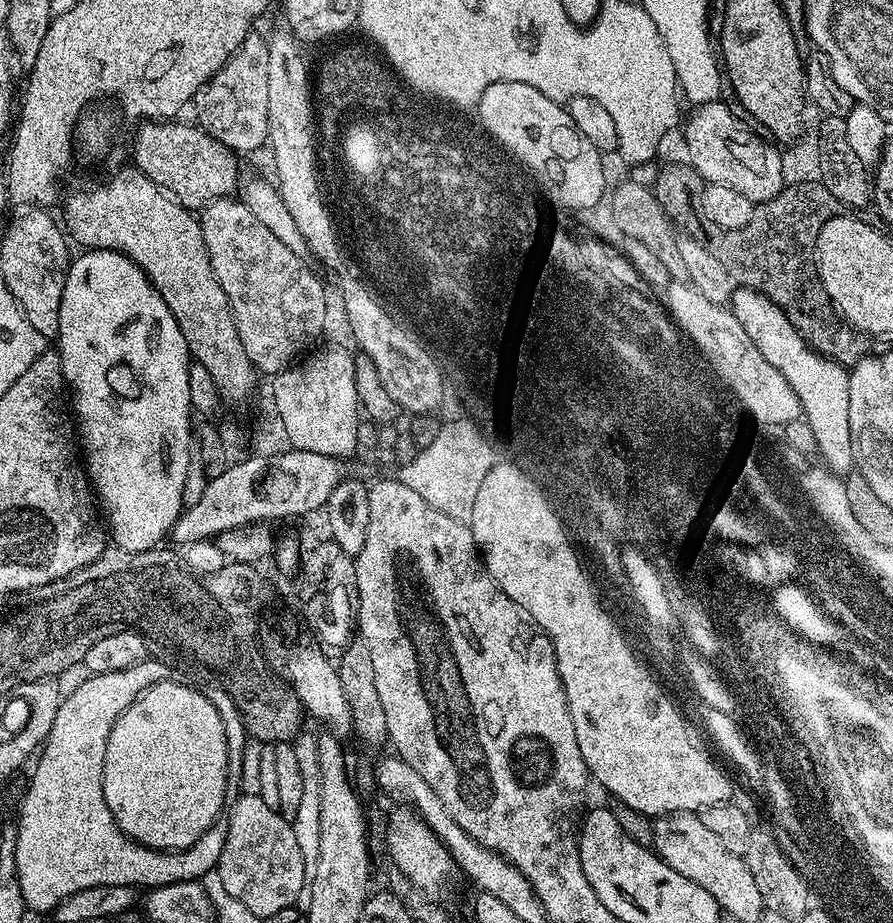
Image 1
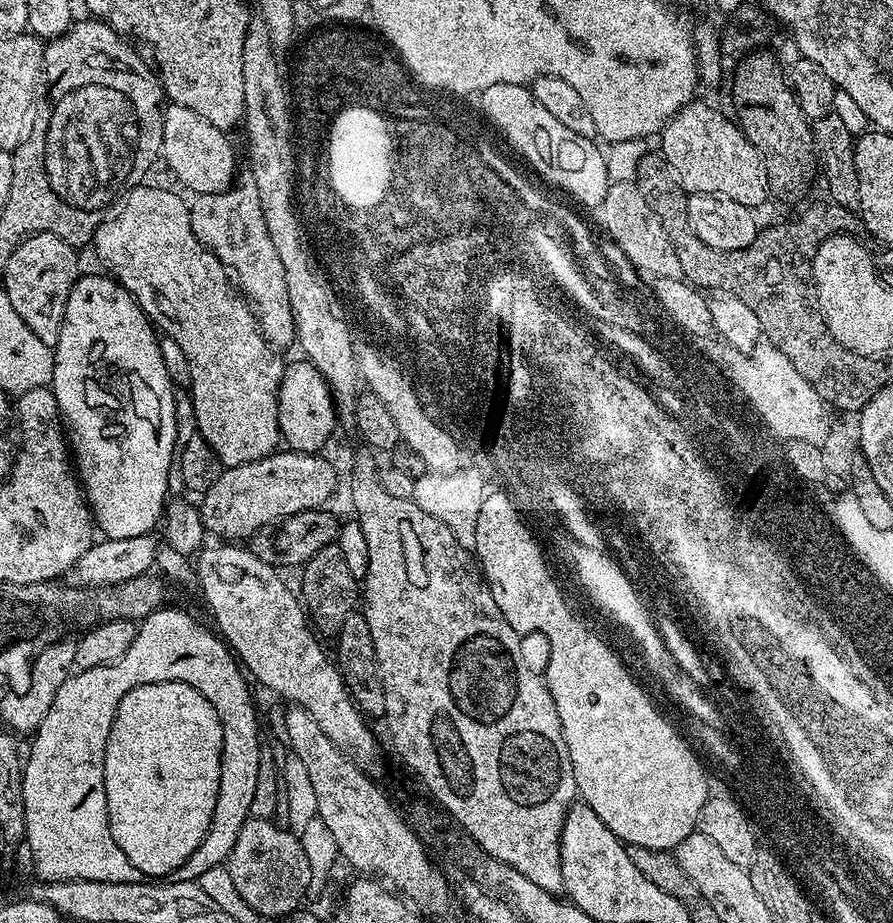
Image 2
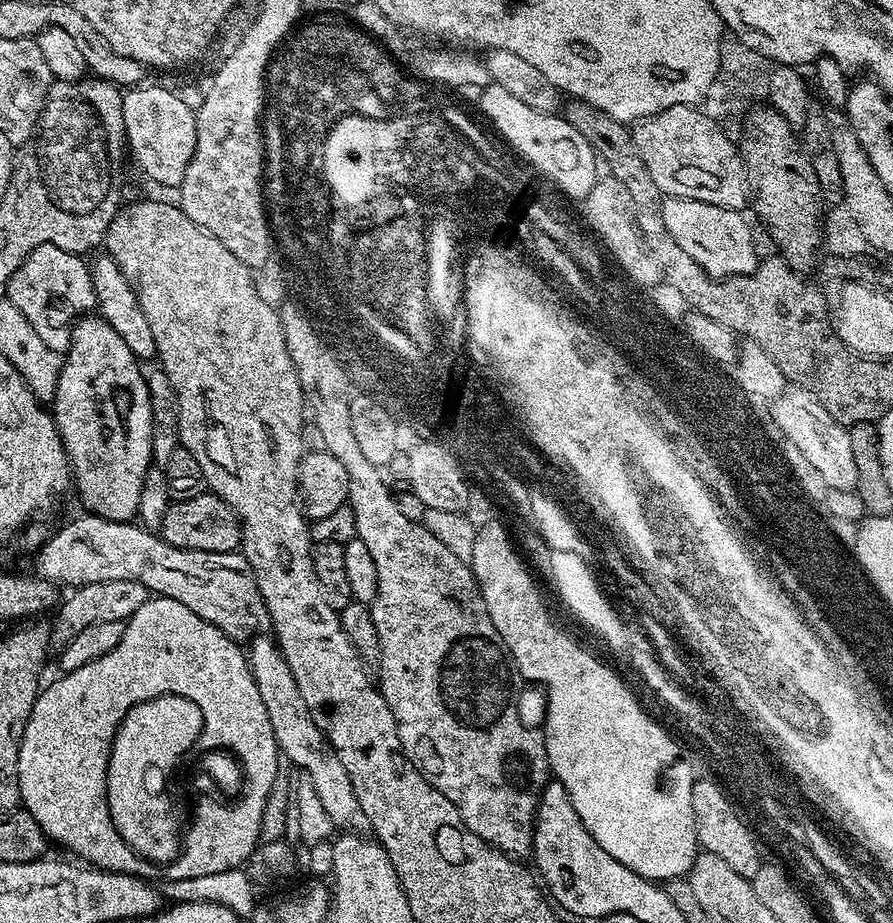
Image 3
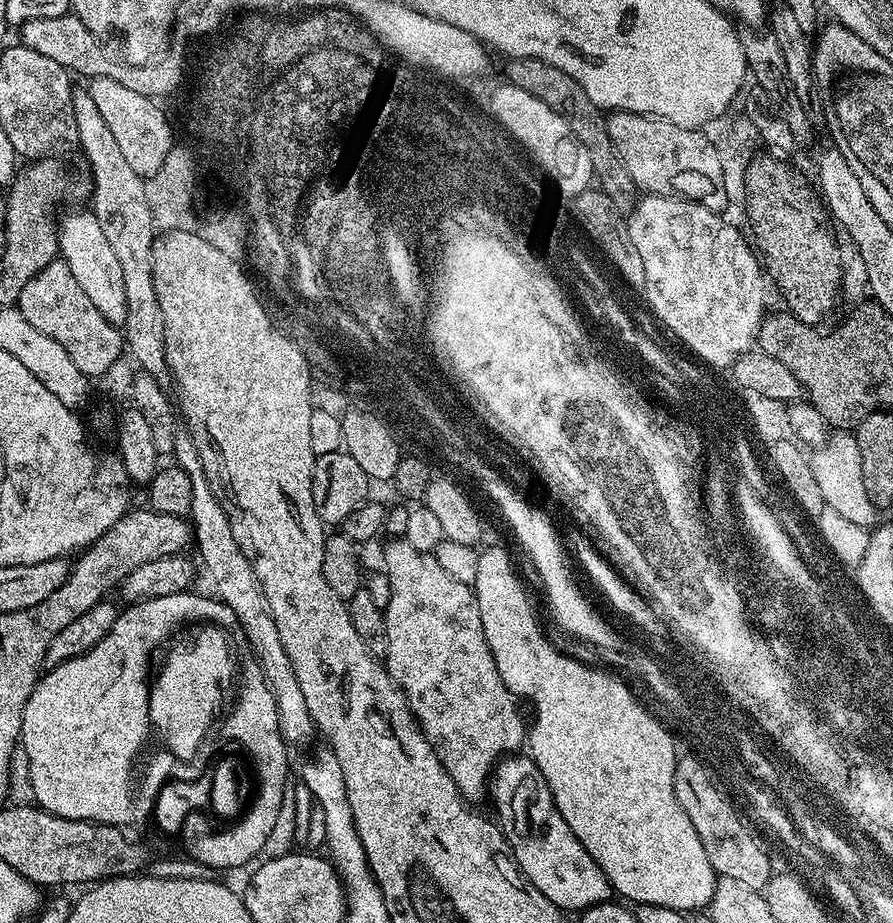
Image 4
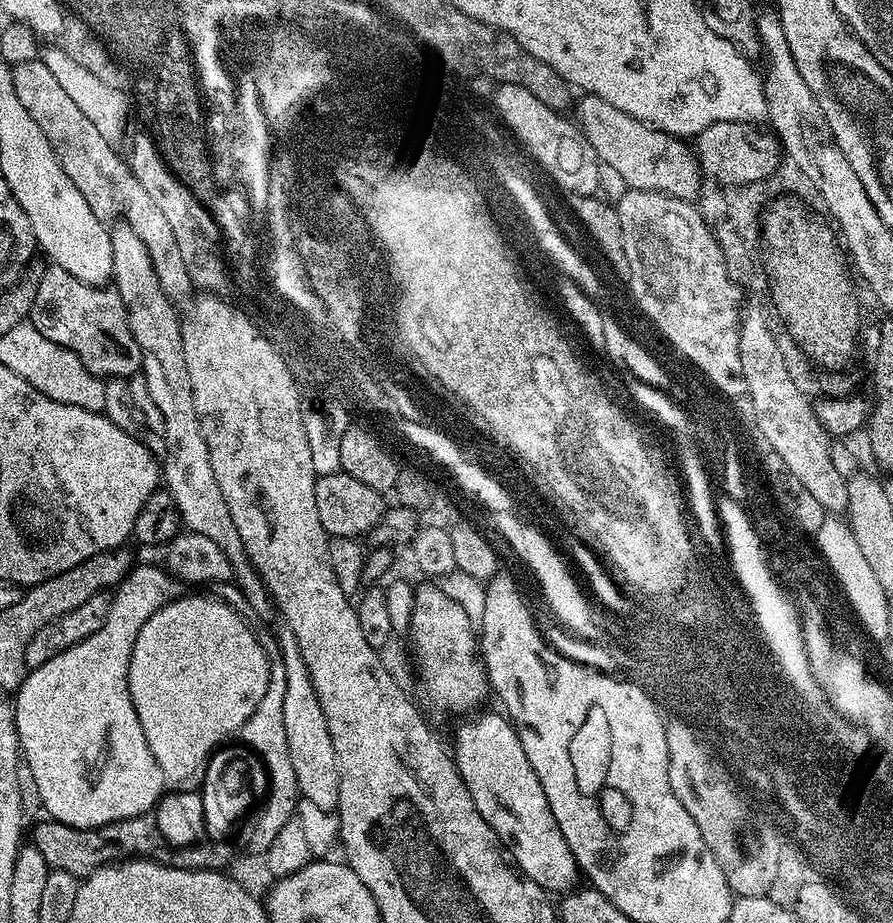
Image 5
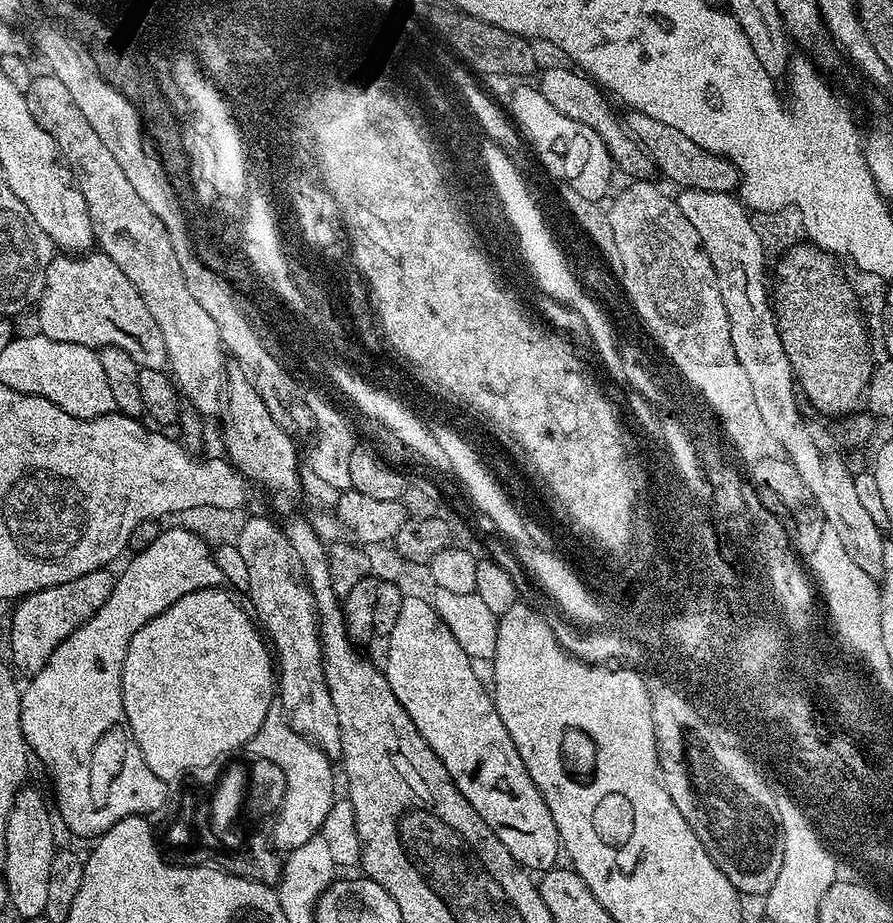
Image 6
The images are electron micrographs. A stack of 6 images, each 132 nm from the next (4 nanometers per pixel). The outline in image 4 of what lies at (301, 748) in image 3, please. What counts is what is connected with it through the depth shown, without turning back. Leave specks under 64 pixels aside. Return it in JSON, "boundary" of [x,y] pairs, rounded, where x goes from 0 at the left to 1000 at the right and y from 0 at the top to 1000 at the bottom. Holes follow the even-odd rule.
{"boundary":[[[198,467],[194,491],[196,502],[212,515],[213,525],[216,528],[213,567],[217,573],[217,594],[224,597],[224,607],[228,610],[239,635],[242,636],[241,645],[250,654],[258,657],[258,661],[262,661],[262,670],[269,676],[269,685],[282,701],[279,702],[281,710],[291,717],[297,738],[307,752],[307,763],[311,765],[309,788],[314,790],[319,806],[324,808],[345,806],[349,797],[355,796],[354,783],[347,778],[347,768],[344,767],[343,756],[334,743],[329,722],[325,722],[320,700],[316,700],[316,691],[311,687],[311,678],[307,674],[302,652],[298,652],[298,644],[284,622],[282,610],[275,605],[275,600],[271,600],[258,574],[255,559],[226,509],[224,493],[209,467]]]}

